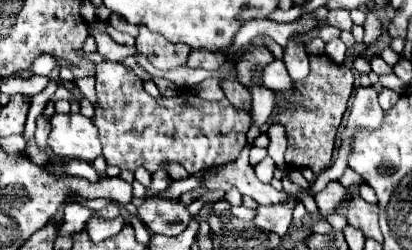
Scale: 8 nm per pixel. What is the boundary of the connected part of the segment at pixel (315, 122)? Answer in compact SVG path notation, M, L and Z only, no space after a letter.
M310 56L310 74L302 82L294 82L294 86L302 92L302 98L288 98L292 106L272 118L272 122L280 122L286 128L286 164L294 168L310 168L314 174L320 174L330 166L334 138L346 112L352 84L354 72L350 66L336 64L328 56Z

